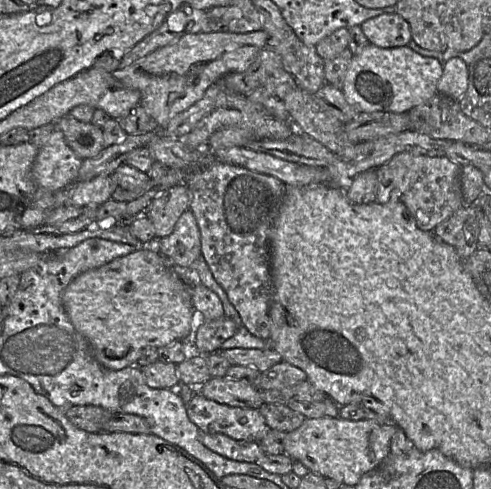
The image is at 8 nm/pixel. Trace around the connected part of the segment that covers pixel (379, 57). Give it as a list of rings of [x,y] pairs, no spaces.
[[[369,43],[359,54],[353,55],[345,79],[339,87],[346,101],[361,113],[389,112],[408,113],[413,108],[424,104],[437,93],[437,85],[443,75],[444,66],[435,58],[424,57],[409,46],[383,49]]]

